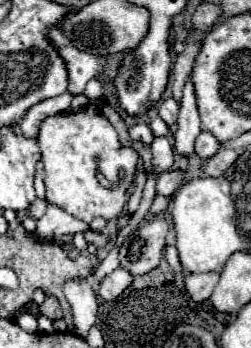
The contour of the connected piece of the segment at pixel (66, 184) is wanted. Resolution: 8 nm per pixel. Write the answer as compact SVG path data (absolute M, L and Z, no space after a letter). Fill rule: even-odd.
M87 106L77 114L55 114L41 122L41 130L37 136L37 142L41 146L41 160L43 160L43 172L45 172L45 188L47 188L47 202L57 204L71 216L91 222L95 218L115 220L123 214L127 204L127 188L133 184L139 154L133 148L125 148L115 128L99 114L95 106ZM123 157L123 170L125 178L123 182L109 190L103 188L97 180L97 174L101 172L108 180L115 182L119 179Z

